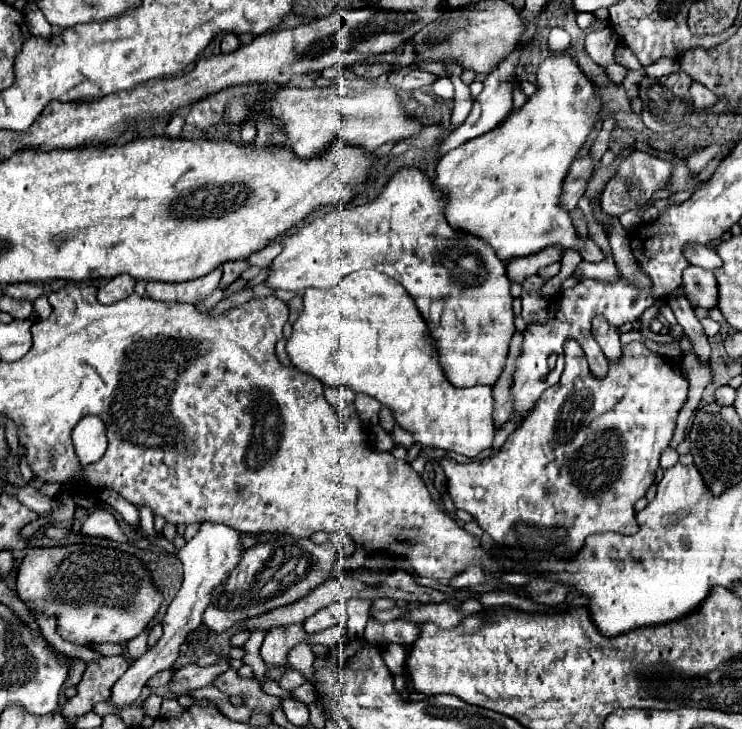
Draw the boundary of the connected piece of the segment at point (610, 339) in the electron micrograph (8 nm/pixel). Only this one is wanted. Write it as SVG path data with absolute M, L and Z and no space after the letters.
M603 316L593 318L593 336L599 342L603 354L609 362L615 362L621 358L621 342L619 342L619 328L609 324Z

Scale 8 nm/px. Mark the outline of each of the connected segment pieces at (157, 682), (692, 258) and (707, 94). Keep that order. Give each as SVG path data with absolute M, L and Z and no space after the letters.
M165 670L165 672L159 672L157 676L153 676L153 680L149 680L147 686L149 686L151 690L155 690L155 688L159 688L159 686L169 684L171 678L173 678L173 670Z
M697 246L697 248L689 248L689 252L685 252L685 256L689 256L689 262L695 266L701 266L705 270L717 270L723 266L719 254L715 252L715 248L711 246Z
M694 82L691 85L691 98L693 98L693 104L699 112L711 110L717 104L717 96L699 82Z

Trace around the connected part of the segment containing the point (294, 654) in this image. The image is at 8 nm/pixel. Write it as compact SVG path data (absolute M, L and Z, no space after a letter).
M305 642L298 644L288 653L287 659L292 668L301 672L309 683L314 684L315 674L312 665L315 655L312 652L311 645Z

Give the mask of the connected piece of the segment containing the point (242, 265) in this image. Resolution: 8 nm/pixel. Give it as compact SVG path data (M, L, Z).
M235 260L235 262L225 262L223 266L221 266L221 270L223 270L223 278L221 278L221 282L219 282L219 288L227 288L231 282L235 282L237 278L239 278L239 274L243 272L243 270L247 270L247 262L245 260Z

